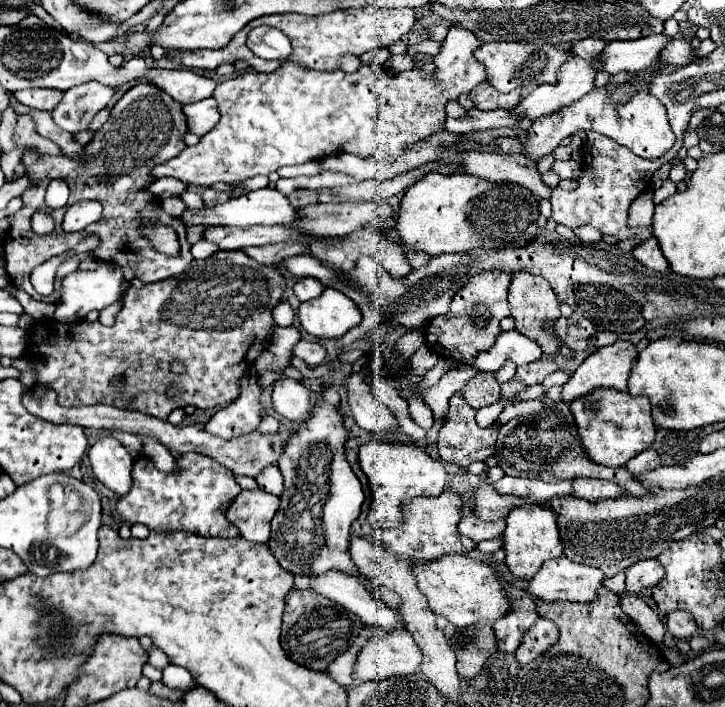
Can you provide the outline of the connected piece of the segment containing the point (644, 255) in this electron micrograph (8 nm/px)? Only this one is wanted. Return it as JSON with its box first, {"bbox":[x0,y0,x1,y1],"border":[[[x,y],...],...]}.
{"bbox":[634,236,670,272],"border":[[[654,236],[648,238],[646,242],[642,242],[640,246],[636,246],[636,248],[634,248],[634,256],[636,256],[644,266],[648,266],[650,270],[656,270],[656,272],[666,272],[666,270],[670,270],[668,262],[666,262],[666,258],[664,258],[664,254],[662,254],[662,250],[660,250],[660,246],[658,246],[658,240],[656,240]]]}

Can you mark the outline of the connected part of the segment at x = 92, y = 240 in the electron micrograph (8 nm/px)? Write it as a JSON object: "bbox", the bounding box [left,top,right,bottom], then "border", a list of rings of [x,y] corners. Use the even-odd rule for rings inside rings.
{"bbox":[70,233,100,254],"border":[[[88,233],[83,239],[75,246],[70,253],[79,254],[86,253],[96,249],[99,246],[100,239],[97,234]]]}

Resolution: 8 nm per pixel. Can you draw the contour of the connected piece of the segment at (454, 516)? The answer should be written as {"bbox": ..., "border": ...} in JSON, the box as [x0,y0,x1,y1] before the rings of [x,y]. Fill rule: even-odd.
{"bbox":[374,490,476,560],"border":[[[444,490],[438,498],[412,498],[406,504],[406,518],[400,528],[376,530],[374,538],[384,542],[394,554],[414,560],[436,560],[446,554],[468,554],[476,542],[458,532],[458,520],[464,510],[464,496],[456,490]]]}

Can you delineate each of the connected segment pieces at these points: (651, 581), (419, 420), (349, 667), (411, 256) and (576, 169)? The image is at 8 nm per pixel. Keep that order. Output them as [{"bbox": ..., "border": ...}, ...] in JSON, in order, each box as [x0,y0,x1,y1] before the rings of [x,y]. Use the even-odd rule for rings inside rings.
[{"bbox":[626,558,666,592],"border":[[[650,558],[646,562],[636,562],[626,570],[626,590],[628,592],[640,592],[646,586],[656,586],[666,572],[662,570],[662,564],[656,558]]]},{"bbox":[408,398,434,430],"border":[[[412,398],[412,402],[408,404],[408,412],[410,412],[410,418],[424,430],[428,430],[432,426],[432,422],[434,422],[430,408],[418,398]]]},{"bbox":[327,646,362,687],"border":[[[350,646],[348,650],[338,656],[328,667],[327,674],[331,676],[341,686],[349,687],[353,682],[352,673],[358,652],[362,650],[362,646]]]},{"bbox":[404,248,430,268],"border":[[[404,248],[404,252],[406,252],[406,258],[408,258],[412,268],[420,268],[420,266],[424,266],[430,260],[430,256],[422,254],[422,252],[414,252],[414,250],[406,250],[406,248]]]},{"bbox":[552,160,582,180],"border":[[[556,160],[552,170],[560,176],[560,178],[566,178],[566,180],[578,180],[582,176],[582,166],[574,160],[568,160],[568,162],[560,162]]]}]

